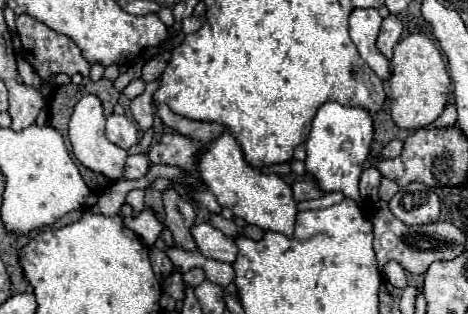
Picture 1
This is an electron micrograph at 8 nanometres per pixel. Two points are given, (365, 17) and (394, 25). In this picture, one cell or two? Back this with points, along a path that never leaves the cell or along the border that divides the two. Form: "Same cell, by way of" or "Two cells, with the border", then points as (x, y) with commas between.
Two cells, with the border (383, 17), (380, 33), (377, 39), (377, 45), (380, 49), (380, 52), (382, 52), (382, 54), (384, 54), (386, 58), (390, 59)

